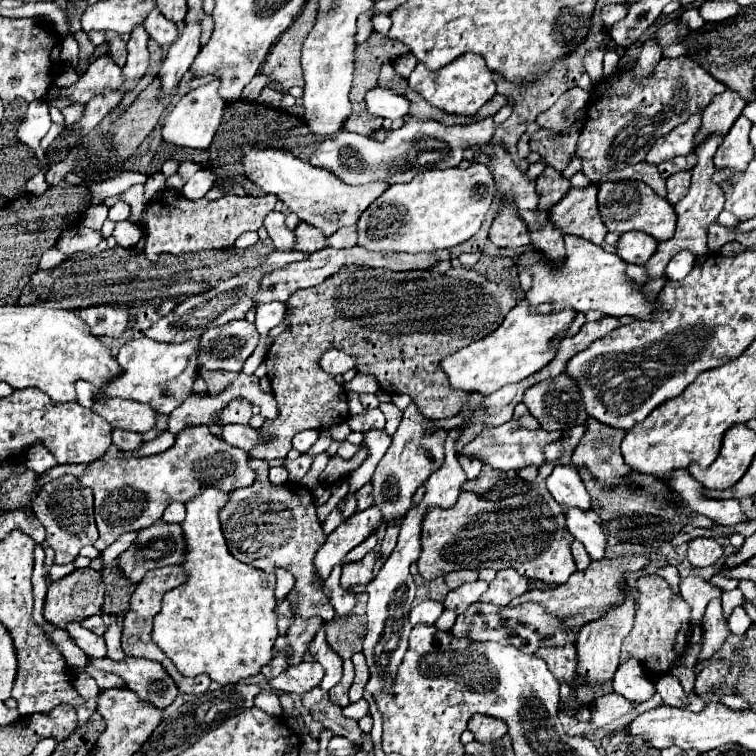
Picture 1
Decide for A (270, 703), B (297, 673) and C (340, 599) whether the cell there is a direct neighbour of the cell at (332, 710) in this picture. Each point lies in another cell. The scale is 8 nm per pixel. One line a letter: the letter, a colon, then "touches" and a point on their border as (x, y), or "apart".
A: apart
B: touches (310, 690)
C: apart

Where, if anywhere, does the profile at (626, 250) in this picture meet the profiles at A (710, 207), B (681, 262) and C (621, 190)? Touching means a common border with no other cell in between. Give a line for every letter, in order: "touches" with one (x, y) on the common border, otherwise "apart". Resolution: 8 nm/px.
A: touches (653, 253)
B: apart
C: touches (643, 232)

